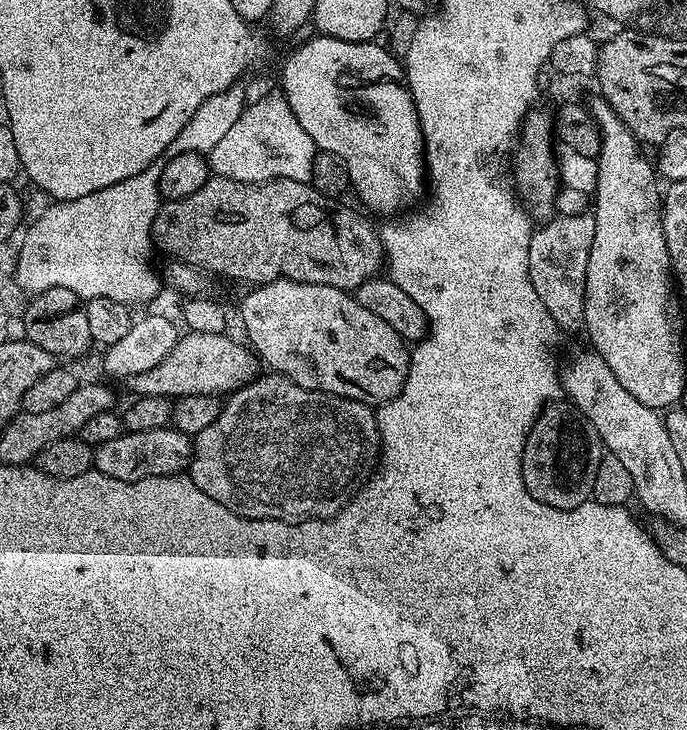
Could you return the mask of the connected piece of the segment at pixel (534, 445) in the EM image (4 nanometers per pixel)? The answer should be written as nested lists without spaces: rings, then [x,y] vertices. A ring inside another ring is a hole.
[[[553,402],[540,411],[522,454],[522,478],[532,497],[555,508],[583,508],[592,500],[598,462],[605,447],[598,430],[571,403]]]

